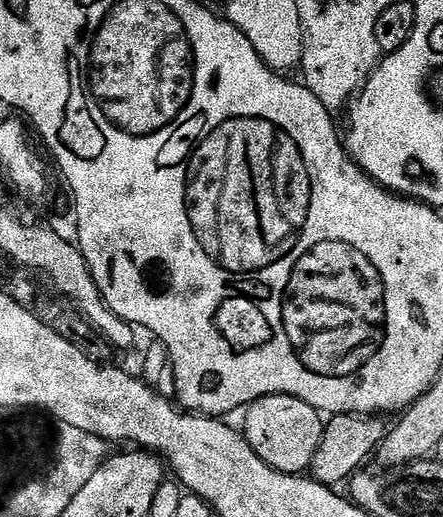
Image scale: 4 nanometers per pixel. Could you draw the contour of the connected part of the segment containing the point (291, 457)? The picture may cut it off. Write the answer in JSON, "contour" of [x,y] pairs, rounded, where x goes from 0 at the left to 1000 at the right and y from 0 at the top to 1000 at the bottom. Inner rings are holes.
{"contour":[[[603,762],[558,787],[546,807],[551,847],[614,909],[684,919],[702,903],[736,822],[720,793],[652,762]]]}

